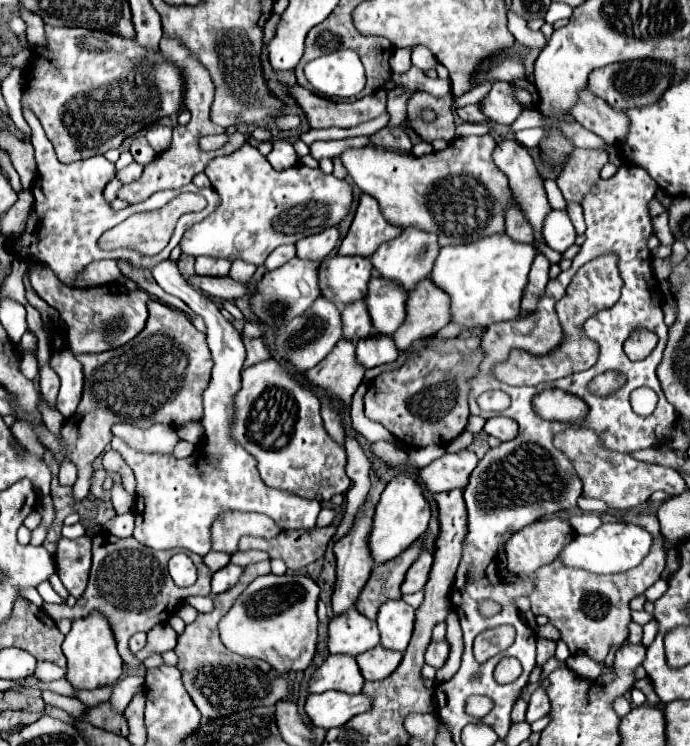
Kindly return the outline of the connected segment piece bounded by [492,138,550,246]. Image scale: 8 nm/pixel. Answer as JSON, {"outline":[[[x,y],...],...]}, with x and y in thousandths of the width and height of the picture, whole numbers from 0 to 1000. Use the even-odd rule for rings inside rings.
{"outline":[[[728,185],[728,188],[719,193],[719,198],[716,198],[716,204],[713,204],[713,212],[716,212],[716,220],[736,236],[736,241],[739,241],[739,255],[742,255],[748,271],[754,273],[754,279],[759,282],[762,292],[765,292],[768,300],[774,303],[774,316],[777,316],[774,327],[780,330],[780,324],[786,322],[786,298],[788,298],[791,287],[797,284],[797,273],[794,273],[794,268],[791,268],[788,247],[786,247],[786,241],[783,241],[783,236],[780,236],[780,228],[777,228],[777,220],[774,220],[771,209],[768,209],[765,201],[762,201],[757,193],[751,193],[748,188]]]}

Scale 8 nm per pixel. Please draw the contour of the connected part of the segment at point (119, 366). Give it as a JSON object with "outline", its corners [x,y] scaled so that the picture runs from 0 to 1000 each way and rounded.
{"outline":[[[223,399],[214,405],[214,421],[209,442],[191,453],[191,458],[157,472],[113,477],[122,491],[125,515],[110,555],[93,563],[93,595],[84,592],[67,571],[49,571],[55,590],[78,606],[84,619],[99,611],[110,622],[113,643],[107,649],[107,673],[130,662],[136,635],[133,619],[162,590],[159,574],[165,566],[188,566],[203,574],[235,566],[258,574],[267,566],[293,560],[293,525],[301,517],[307,496],[299,448],[287,445],[267,418]]]}

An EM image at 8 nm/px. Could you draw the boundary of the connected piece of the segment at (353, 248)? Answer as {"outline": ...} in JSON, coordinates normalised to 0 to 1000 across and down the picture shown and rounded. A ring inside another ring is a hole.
{"outline":[[[522,260],[510,303],[501,319],[496,322],[490,338],[499,343],[510,343],[510,340],[536,343],[545,338],[545,332],[554,324],[568,322],[580,311],[583,311],[580,303],[571,303],[557,295],[545,265],[539,265],[536,260]]]}

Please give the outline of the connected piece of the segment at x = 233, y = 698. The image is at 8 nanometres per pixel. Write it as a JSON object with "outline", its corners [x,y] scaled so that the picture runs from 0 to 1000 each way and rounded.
{"outline":[[[391,753],[362,756],[339,788],[310,799],[313,815],[304,823],[290,823],[278,836],[270,839],[267,850],[258,853],[258,866],[252,869],[252,874],[258,877],[258,895],[264,901],[264,914],[272,930],[278,933],[284,949],[299,965],[310,965],[319,960],[330,960],[333,954],[348,954],[371,946],[397,946],[400,941],[412,938],[420,930],[420,917],[414,909],[400,903],[400,914],[391,914],[388,903],[383,903],[362,882],[330,874],[330,869],[325,869],[316,853],[319,850],[316,834],[330,823],[333,812],[354,794],[354,788],[368,775],[383,769],[391,769]]]}

